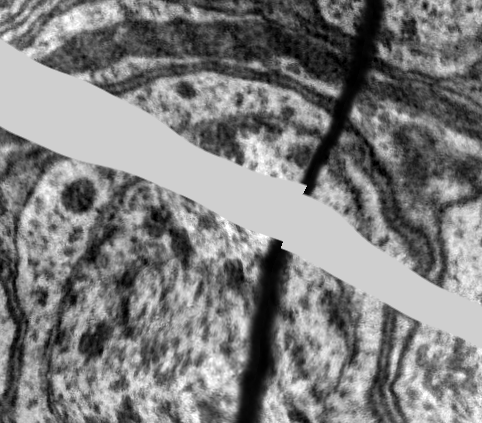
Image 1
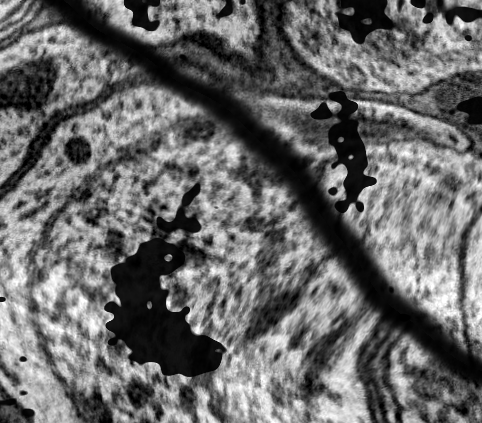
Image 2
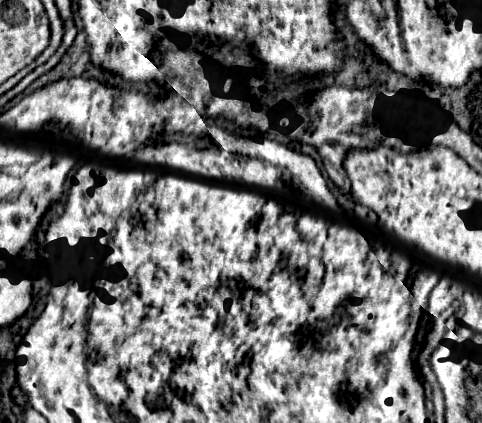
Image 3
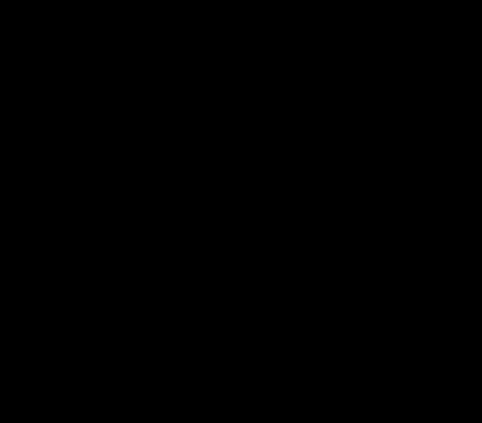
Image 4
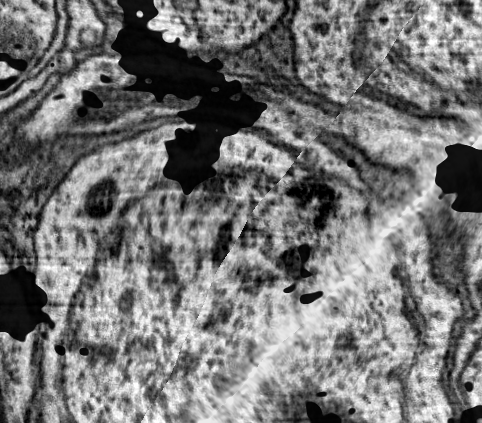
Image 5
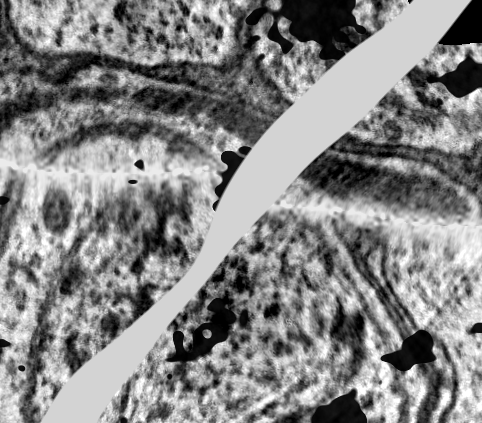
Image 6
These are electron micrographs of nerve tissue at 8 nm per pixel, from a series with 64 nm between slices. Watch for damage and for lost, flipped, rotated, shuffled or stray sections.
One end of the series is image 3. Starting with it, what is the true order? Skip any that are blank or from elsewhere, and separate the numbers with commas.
3, 2, 6, 1, 5

